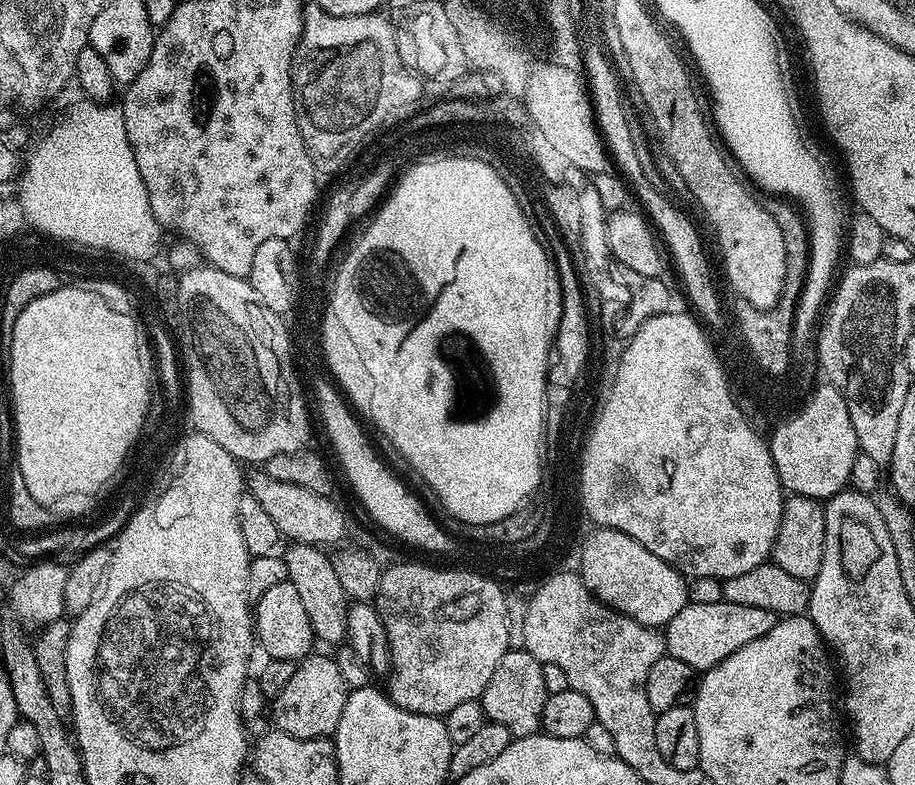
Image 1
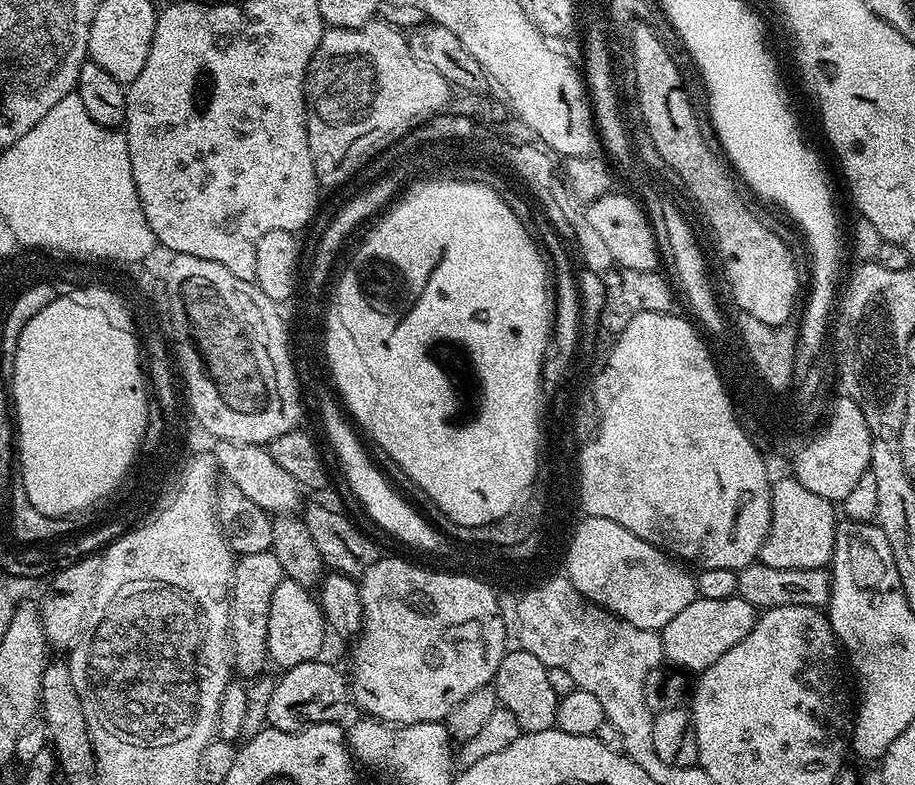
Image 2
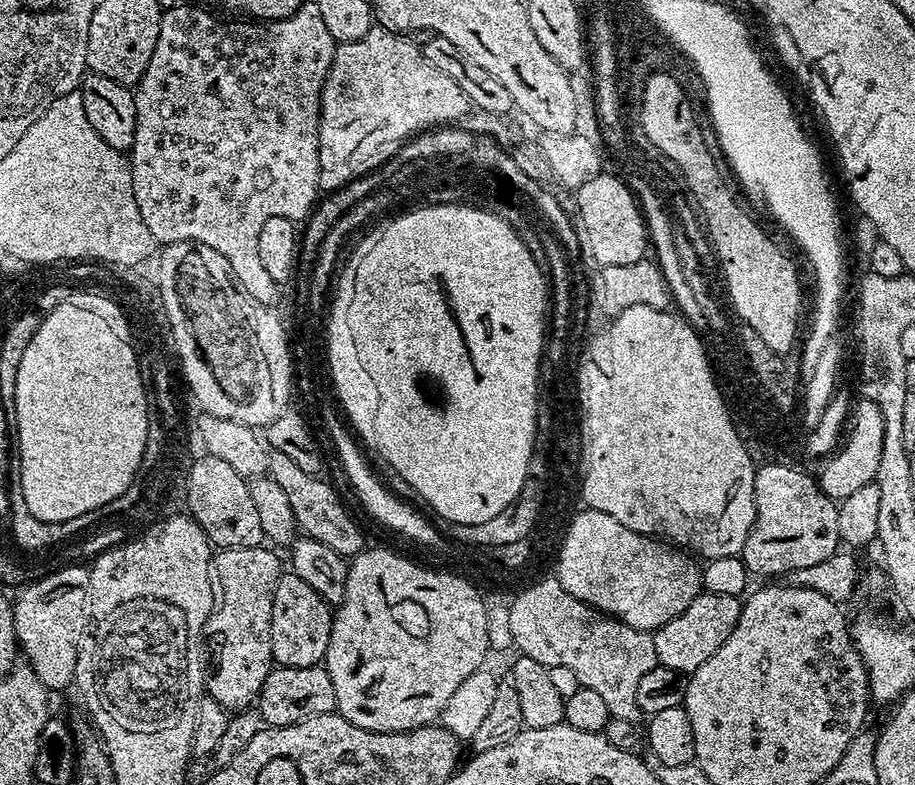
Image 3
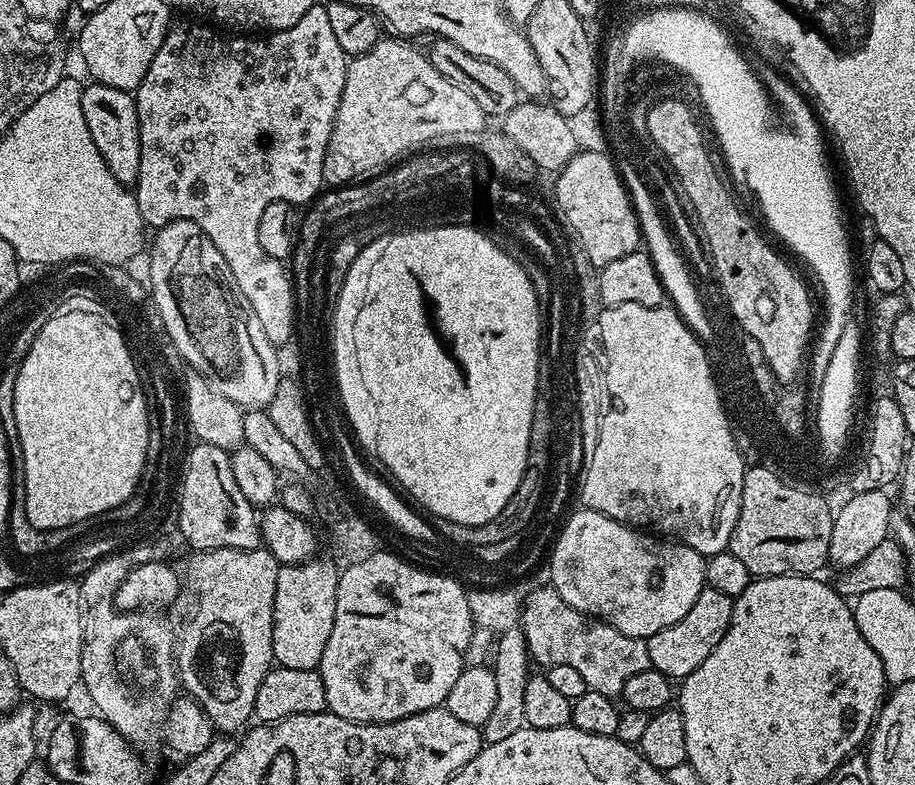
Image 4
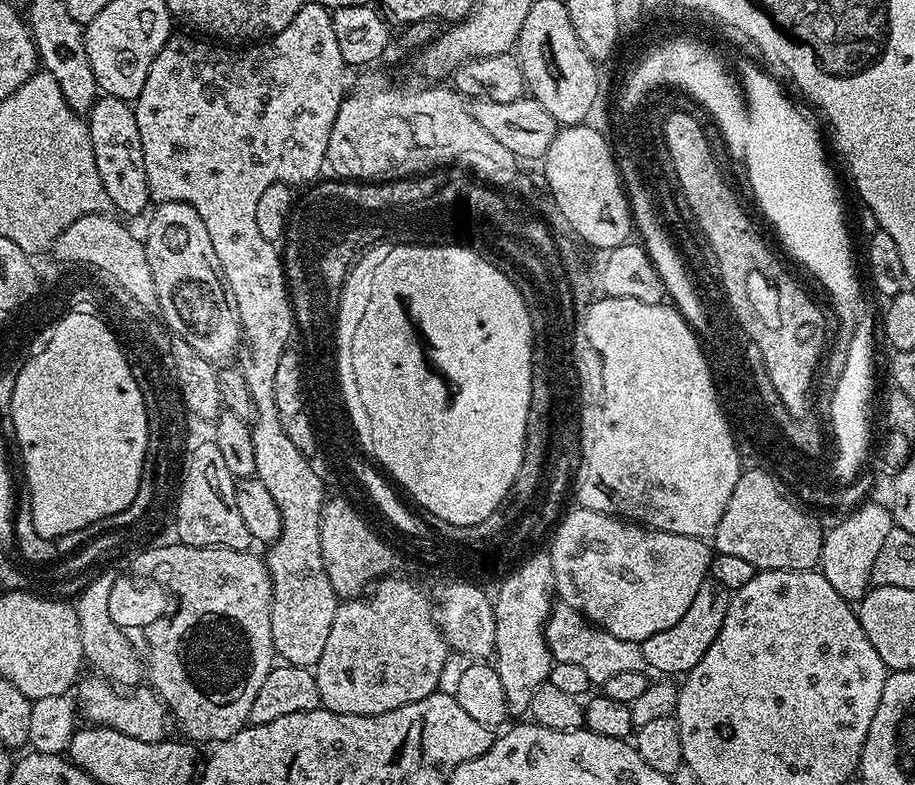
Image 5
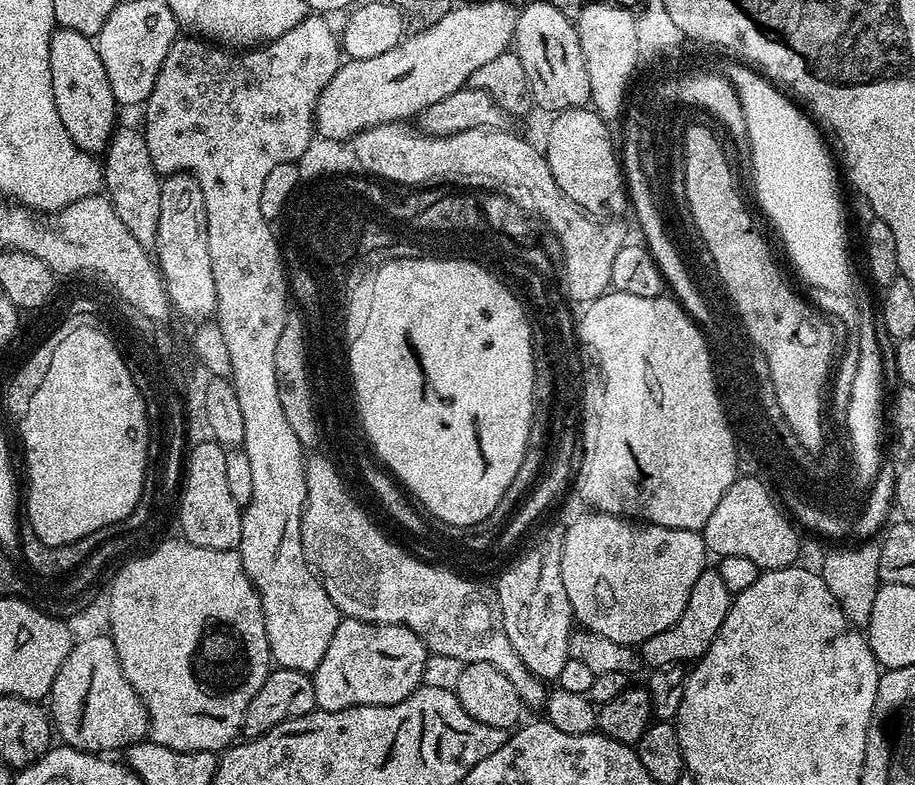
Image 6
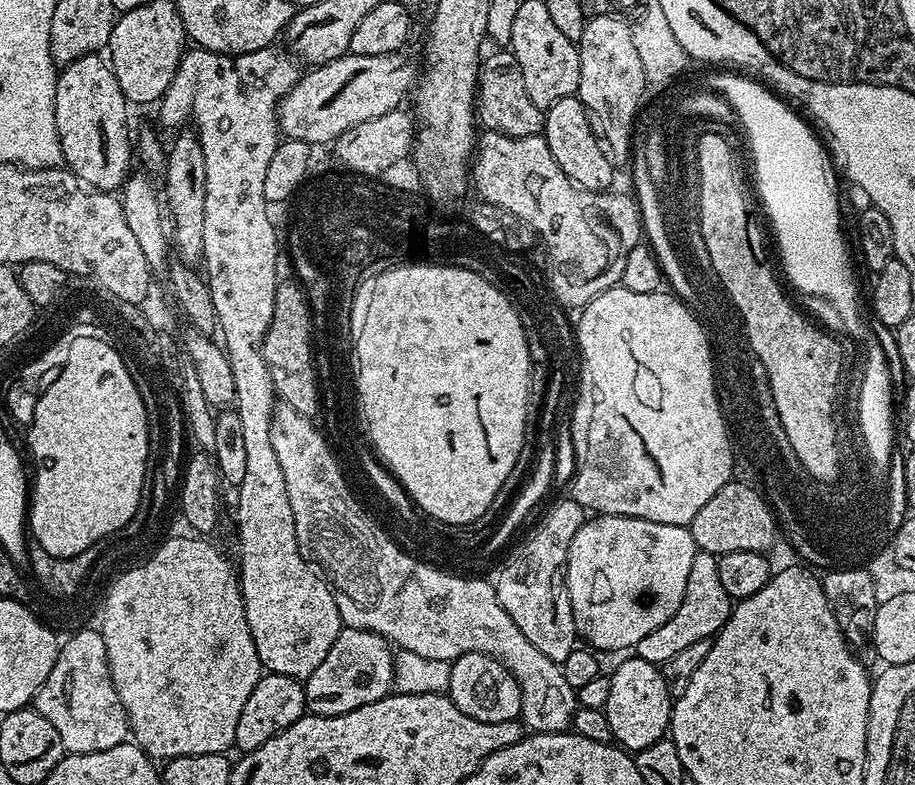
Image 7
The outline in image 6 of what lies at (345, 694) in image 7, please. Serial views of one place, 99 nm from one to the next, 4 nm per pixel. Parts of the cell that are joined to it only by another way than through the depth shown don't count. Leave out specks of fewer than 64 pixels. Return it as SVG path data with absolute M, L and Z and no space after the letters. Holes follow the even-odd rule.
M341 619L322 662L318 662L315 672L311 673L316 707L321 712L337 712L359 704L386 706L402 702L413 690L421 687L429 655L418 636L402 624L371 624L365 620Z

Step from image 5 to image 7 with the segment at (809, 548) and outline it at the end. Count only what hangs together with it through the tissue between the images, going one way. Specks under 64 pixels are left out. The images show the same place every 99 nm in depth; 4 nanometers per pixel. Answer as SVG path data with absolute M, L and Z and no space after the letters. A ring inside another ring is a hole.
M737 482L722 486L722 490L718 490L718 494L714 494L698 514L694 514L690 527L697 549L717 558L731 552L767 553L778 533L772 505L755 487Z

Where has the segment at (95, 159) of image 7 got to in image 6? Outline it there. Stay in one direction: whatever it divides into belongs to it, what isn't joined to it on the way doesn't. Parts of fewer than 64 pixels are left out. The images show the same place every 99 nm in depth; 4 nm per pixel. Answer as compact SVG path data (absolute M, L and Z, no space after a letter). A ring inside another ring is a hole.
M57 27L50 38L50 70L54 106L58 106L58 118L62 118L66 134L74 138L82 151L103 153L118 127L118 105L114 90L110 90L110 78L106 78L106 66L102 66L102 58L98 58L93 37L78 34L78 30L73 28Z

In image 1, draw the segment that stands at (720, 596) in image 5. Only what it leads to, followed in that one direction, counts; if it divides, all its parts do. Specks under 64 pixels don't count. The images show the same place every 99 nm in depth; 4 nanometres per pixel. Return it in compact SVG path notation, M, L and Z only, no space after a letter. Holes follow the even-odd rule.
M724 599L713 603L689 603L666 625L663 633L667 655L686 662L686 666L695 668L697 673L703 674L708 669L718 666L734 650L742 650L754 642L754 638L762 638L762 634L770 634L774 630L777 616L770 610L762 610L759 606L734 606L734 602Z

